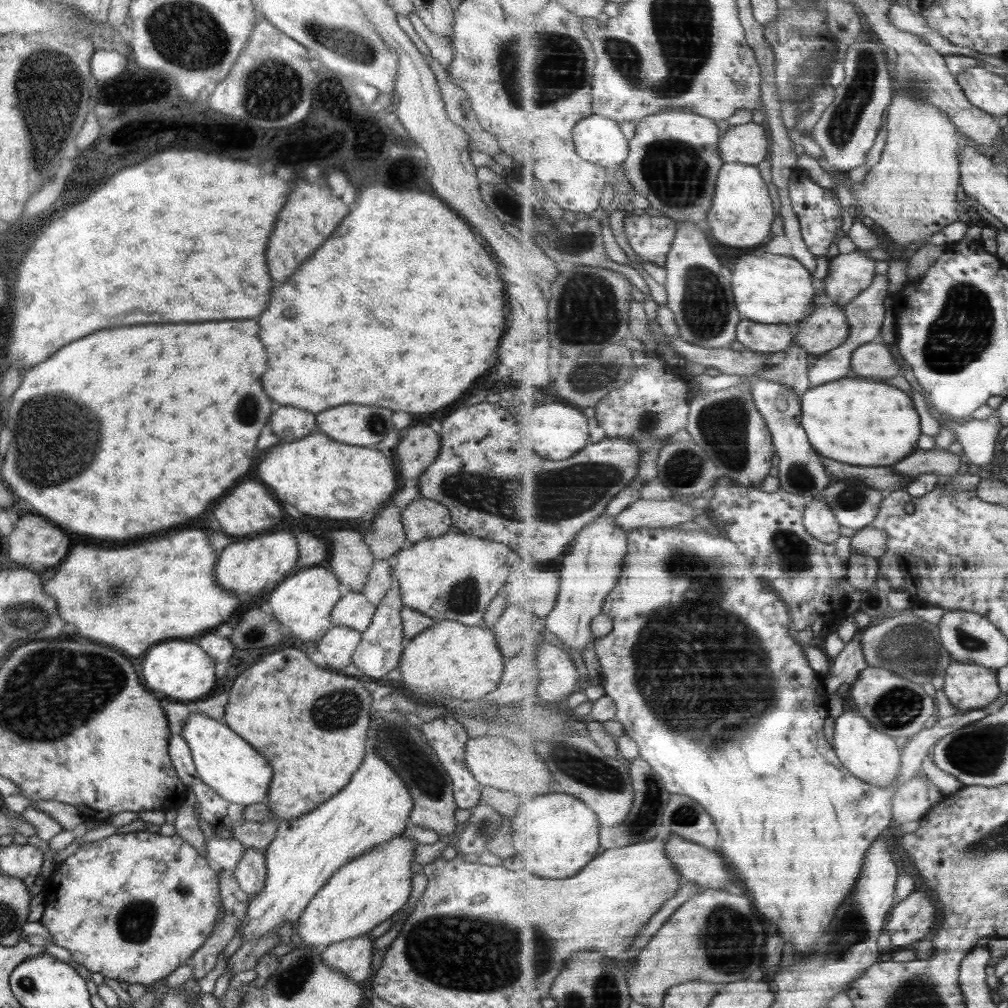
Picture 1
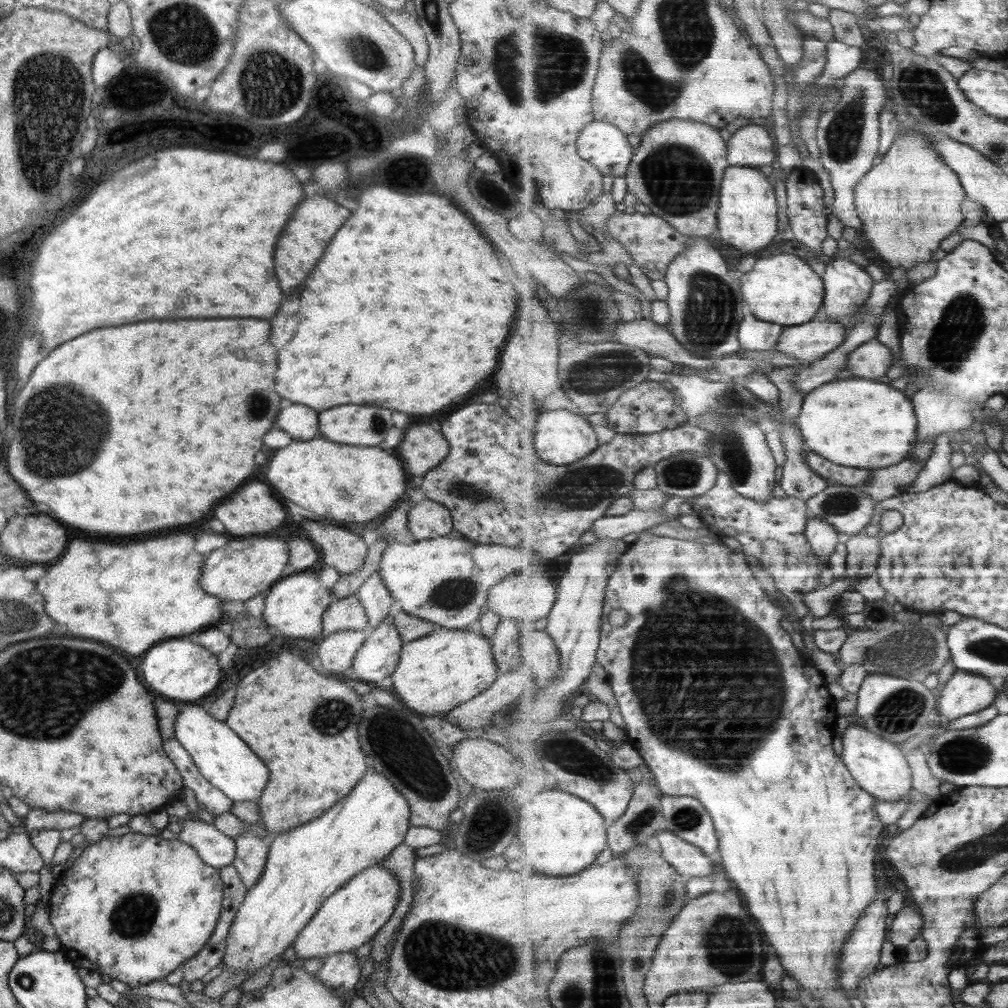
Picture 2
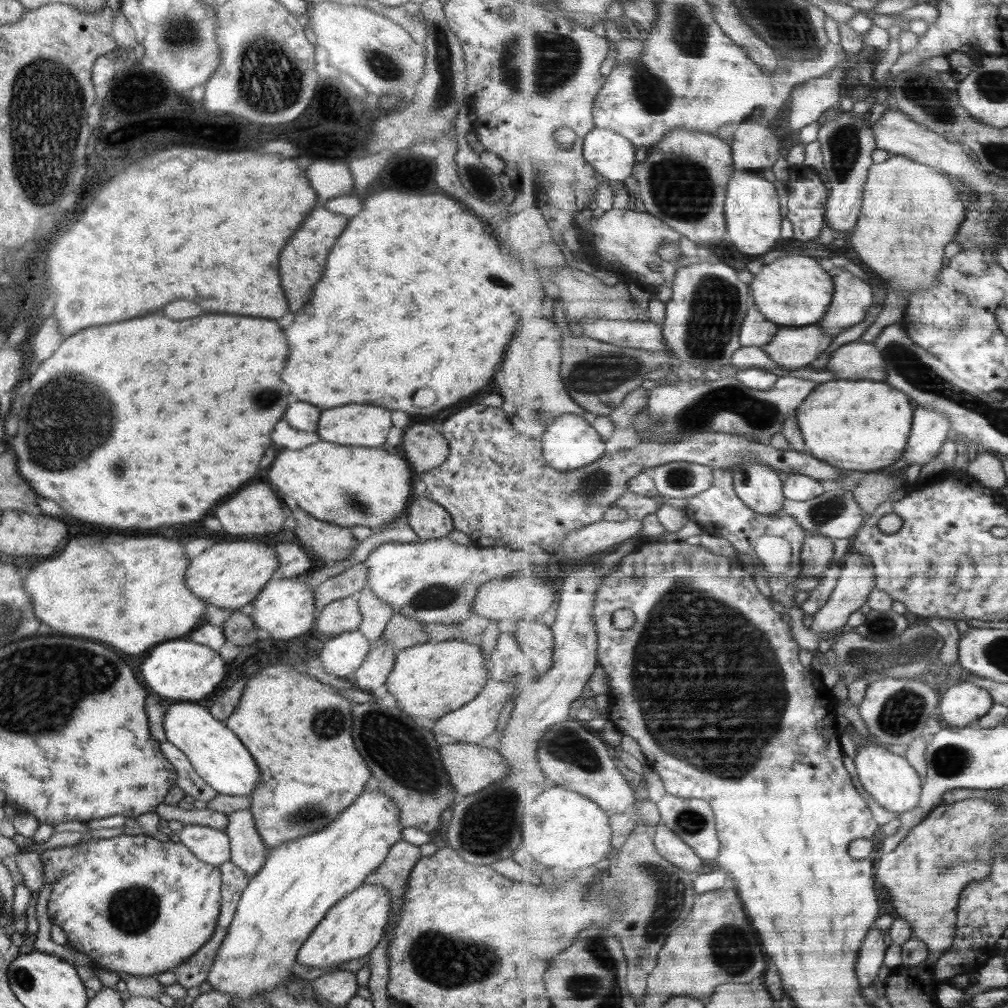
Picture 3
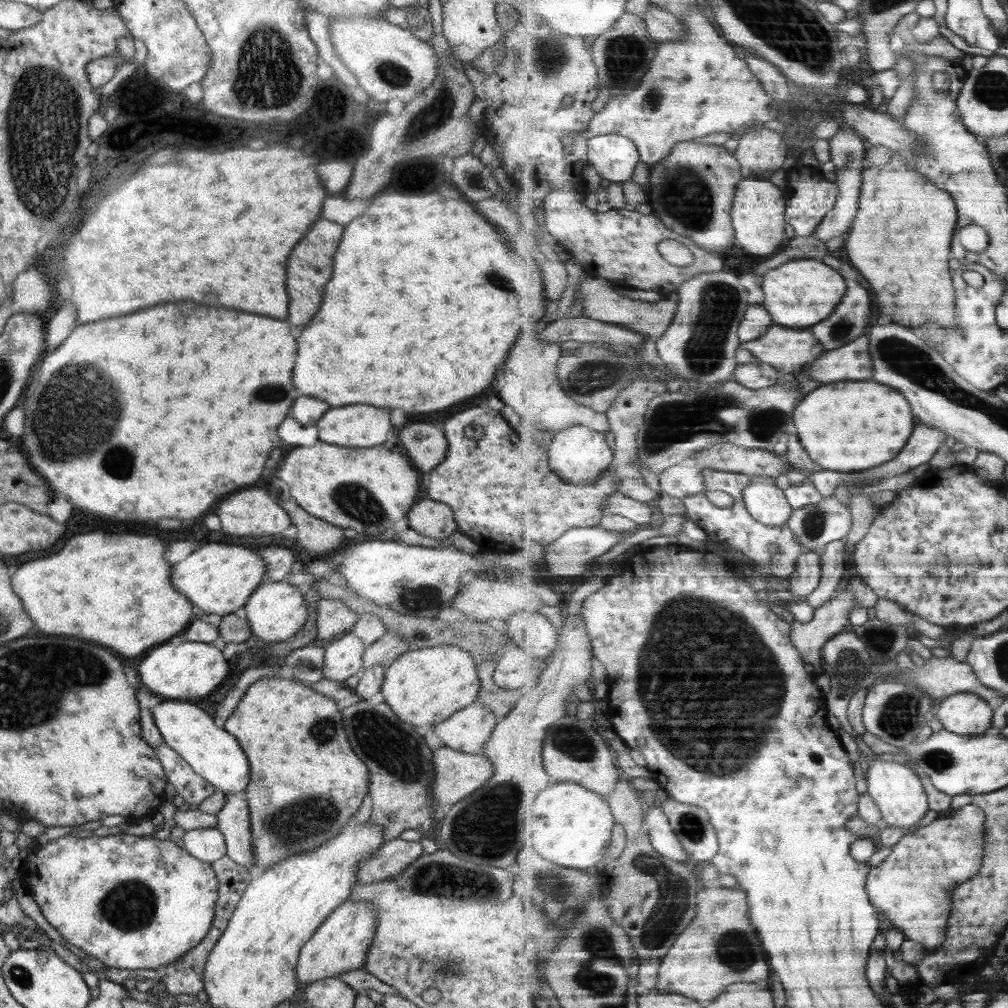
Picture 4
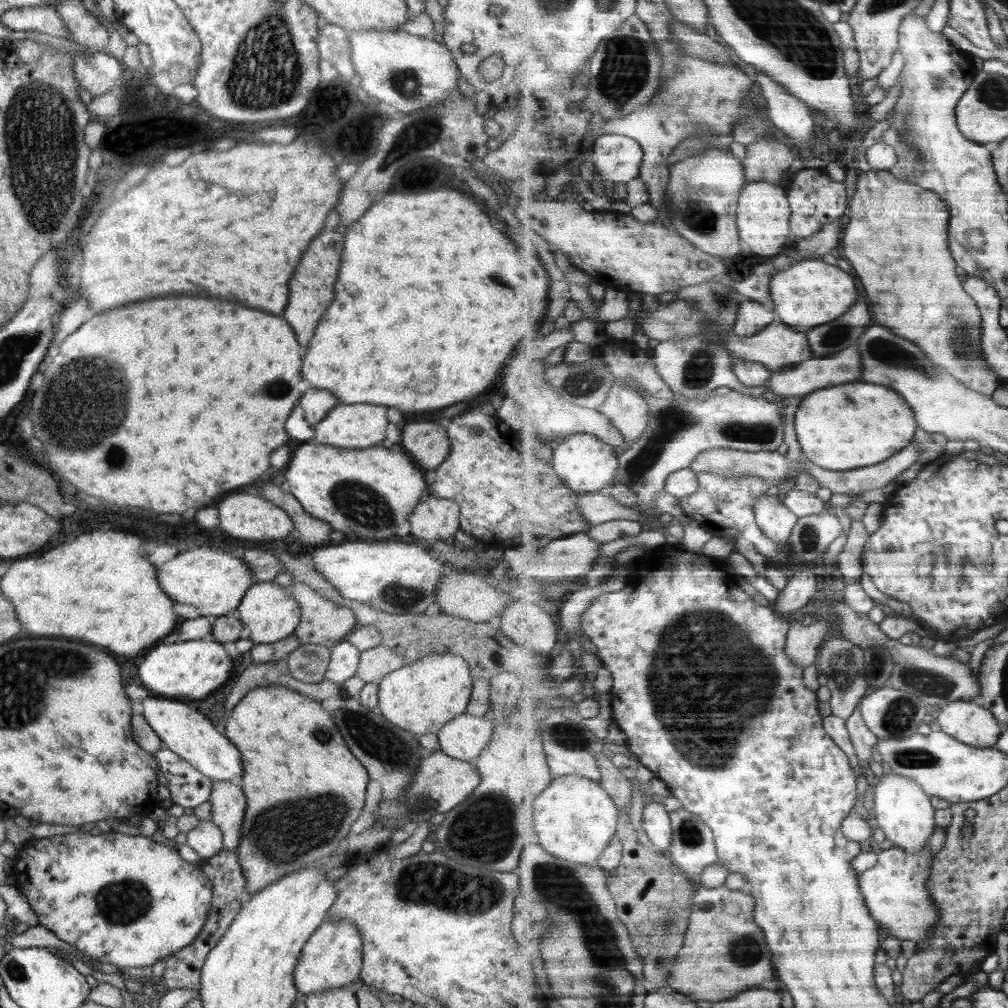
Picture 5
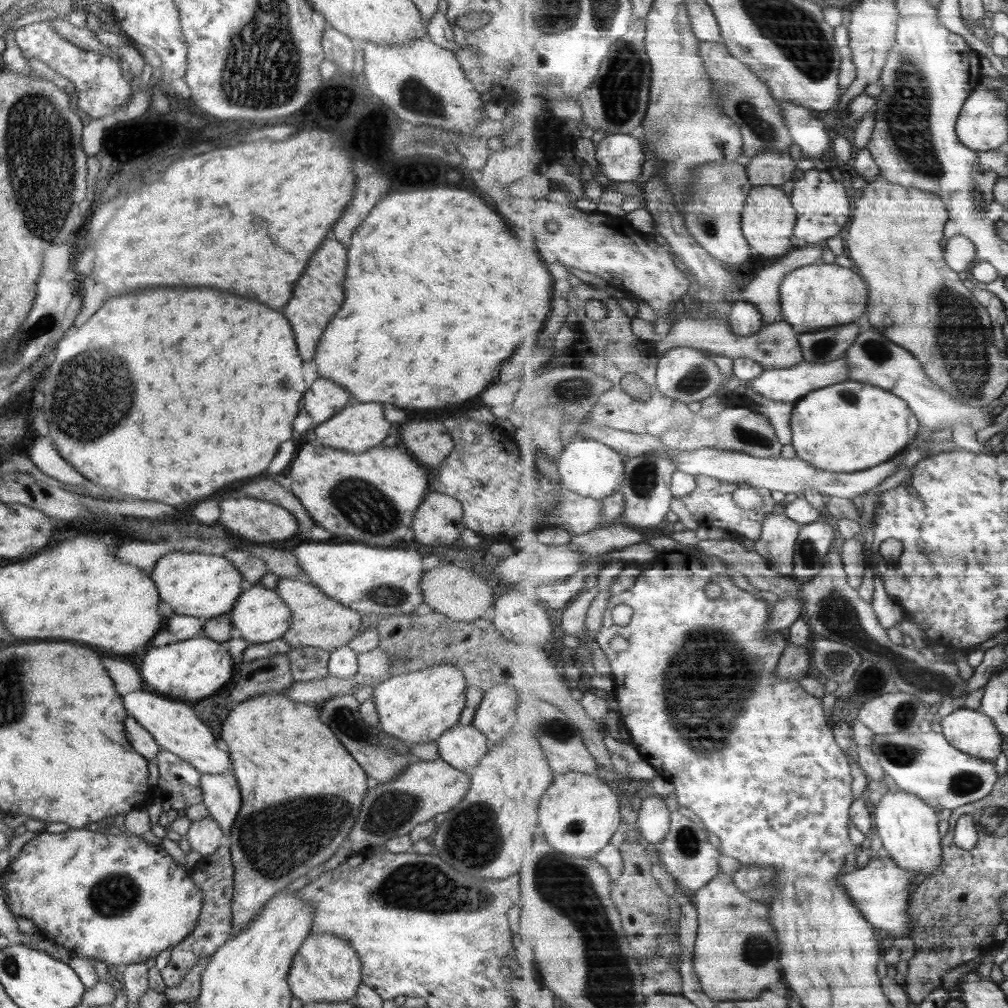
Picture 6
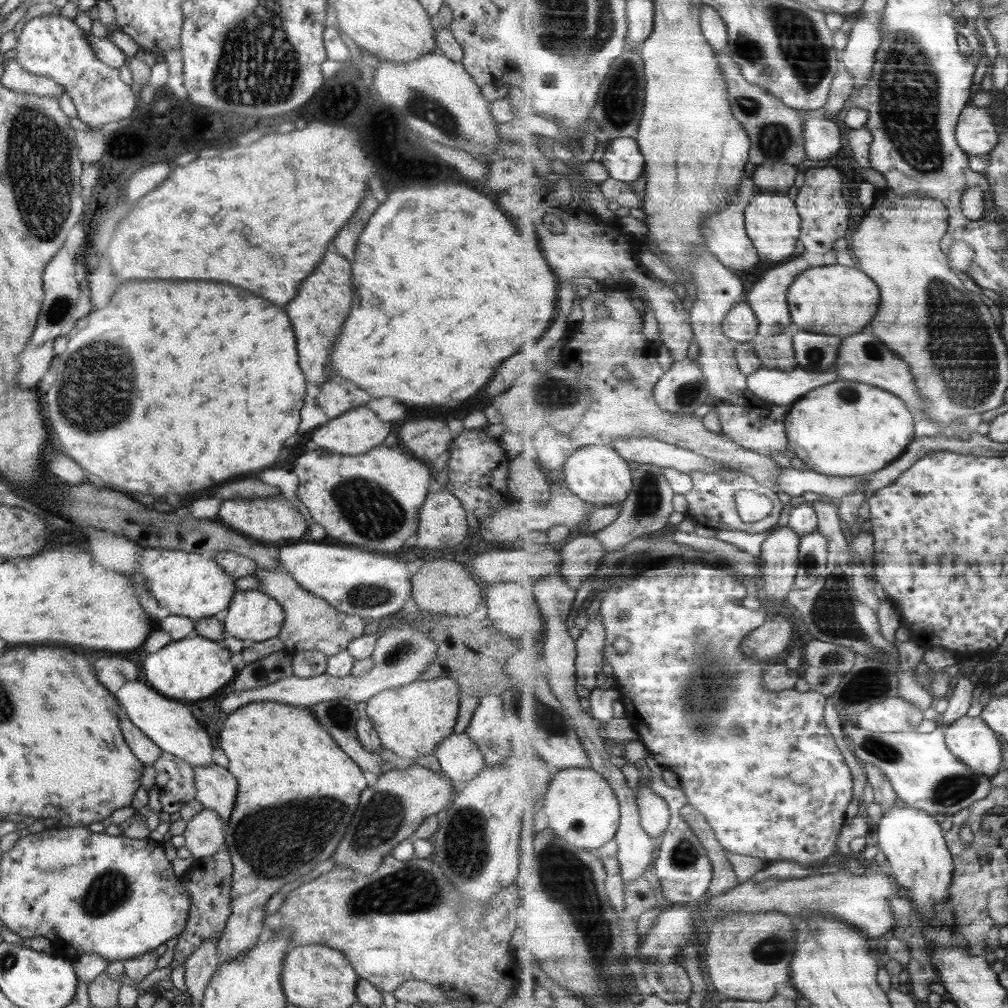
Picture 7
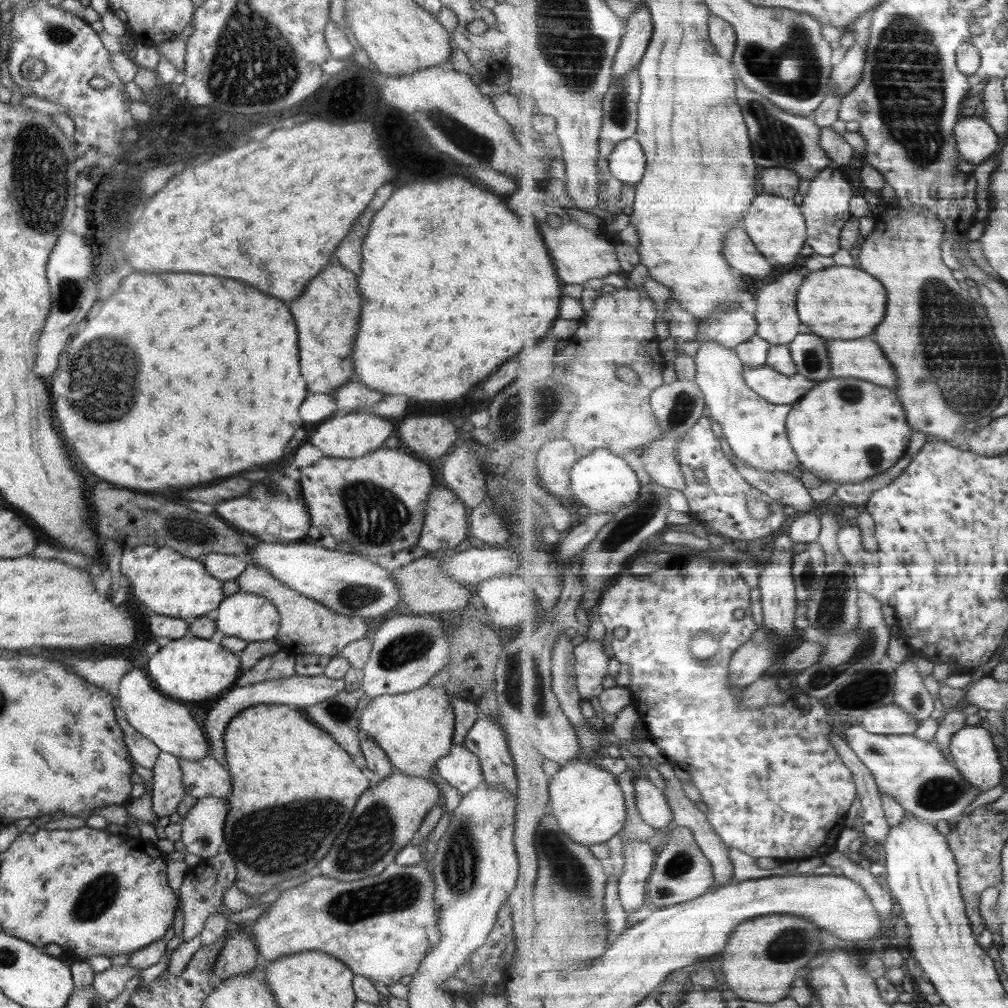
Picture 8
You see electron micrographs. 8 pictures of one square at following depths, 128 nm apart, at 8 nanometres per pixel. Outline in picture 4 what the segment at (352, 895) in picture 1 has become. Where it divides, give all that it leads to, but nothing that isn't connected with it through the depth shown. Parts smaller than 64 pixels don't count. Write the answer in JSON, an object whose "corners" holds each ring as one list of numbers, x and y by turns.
{"corners":[[348,900,329,913,312,938,300,949,295,975,301,987,363,968,369,944,376,932,377,916,373,909,372,903]]}

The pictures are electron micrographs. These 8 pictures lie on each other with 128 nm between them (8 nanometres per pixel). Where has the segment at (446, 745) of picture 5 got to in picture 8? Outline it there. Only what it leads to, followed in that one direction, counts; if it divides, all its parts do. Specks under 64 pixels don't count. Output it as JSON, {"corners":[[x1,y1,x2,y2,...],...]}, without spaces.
{"corners":[[453,743,450,752,438,759,435,766,438,775,456,788,462,797,485,782,478,757,463,744]]}

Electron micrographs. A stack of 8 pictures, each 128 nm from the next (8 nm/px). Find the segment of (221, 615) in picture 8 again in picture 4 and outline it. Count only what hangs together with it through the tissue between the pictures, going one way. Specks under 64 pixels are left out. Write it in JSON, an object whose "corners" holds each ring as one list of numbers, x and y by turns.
{"corners":[[263,580,243,606,247,622,251,625,251,635,257,640,262,638,266,642,281,642,298,634,303,626,311,621,304,591,305,588,291,585,287,580,280,582]]}

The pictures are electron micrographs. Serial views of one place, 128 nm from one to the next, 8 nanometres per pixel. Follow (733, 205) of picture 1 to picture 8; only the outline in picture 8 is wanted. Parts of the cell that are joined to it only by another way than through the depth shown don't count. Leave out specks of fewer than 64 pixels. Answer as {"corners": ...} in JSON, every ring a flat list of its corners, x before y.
{"corners":[[763,193,756,197,752,212,744,222,747,233,755,240,758,248,773,262,780,264,798,264,802,262,801,252,807,245,809,228,807,217,796,199,775,194]]}

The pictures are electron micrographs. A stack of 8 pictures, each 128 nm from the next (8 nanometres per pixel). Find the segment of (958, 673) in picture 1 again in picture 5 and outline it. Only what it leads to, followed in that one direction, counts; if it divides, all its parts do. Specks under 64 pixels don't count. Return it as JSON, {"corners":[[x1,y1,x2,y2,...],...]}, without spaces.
{"corners":[[974,700,956,701,941,707,936,721,950,736,982,748,996,746,1004,733,995,712]]}

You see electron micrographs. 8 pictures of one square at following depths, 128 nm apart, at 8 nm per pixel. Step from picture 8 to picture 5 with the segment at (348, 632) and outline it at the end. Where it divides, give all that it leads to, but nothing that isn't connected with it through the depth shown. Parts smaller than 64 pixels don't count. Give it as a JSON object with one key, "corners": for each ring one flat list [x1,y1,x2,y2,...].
{"corners":[[295,581,288,587,292,598,300,605,301,622,298,628,294,630,294,635,302,644,316,644,331,649,336,644,344,640,348,632,352,632,359,625,356,615,351,608,332,602,323,596,320,596,315,590,312,590,307,584]]}

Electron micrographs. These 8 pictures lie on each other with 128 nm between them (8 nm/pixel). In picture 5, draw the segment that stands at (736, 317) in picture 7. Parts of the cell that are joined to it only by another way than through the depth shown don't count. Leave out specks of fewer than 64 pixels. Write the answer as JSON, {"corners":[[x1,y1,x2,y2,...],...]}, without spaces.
{"corners":[[748,300,740,309,735,331,740,336,751,337,762,332,770,324,777,322,774,307]]}

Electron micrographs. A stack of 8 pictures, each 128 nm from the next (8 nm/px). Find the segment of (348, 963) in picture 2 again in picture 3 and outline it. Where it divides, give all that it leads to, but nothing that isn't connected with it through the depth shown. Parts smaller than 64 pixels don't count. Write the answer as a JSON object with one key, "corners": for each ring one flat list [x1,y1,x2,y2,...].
{"corners":[[339,967,339,971,325,970,308,977,314,994,334,1006,346,1006,359,987,356,974]]}

